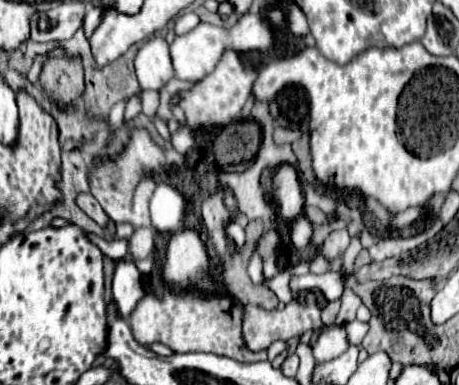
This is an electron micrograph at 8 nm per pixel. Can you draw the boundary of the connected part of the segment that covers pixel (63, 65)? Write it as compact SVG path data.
M47 57L39 75L39 83L53 101L61 101L65 105L73 103L83 95L85 89L81 57Z

